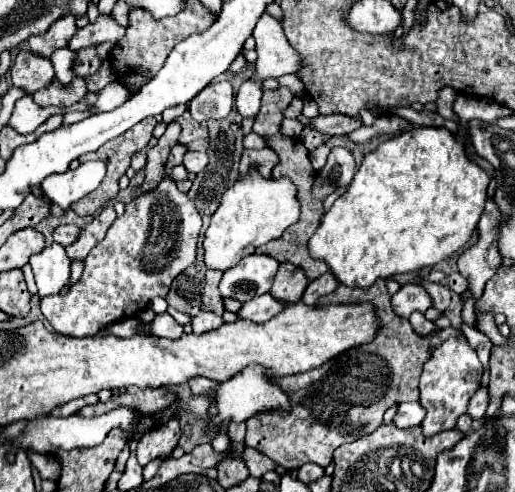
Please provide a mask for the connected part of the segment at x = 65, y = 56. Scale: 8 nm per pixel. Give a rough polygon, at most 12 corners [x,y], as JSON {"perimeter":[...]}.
{"perimeter":[[69,47],[55,49],[51,63],[59,81],[73,79],[73,51]]}

